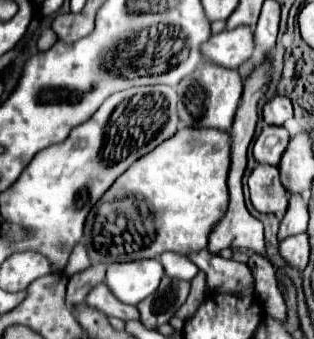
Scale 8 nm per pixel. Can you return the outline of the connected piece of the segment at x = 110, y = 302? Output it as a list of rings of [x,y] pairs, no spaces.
[[[99,284],[95,286],[89,294],[87,294],[87,304],[91,308],[97,308],[99,312],[107,314],[107,316],[115,316],[121,320],[139,320],[139,310],[137,306],[129,306],[123,304],[121,300],[117,300],[113,296],[113,292],[107,288],[107,284]]]

